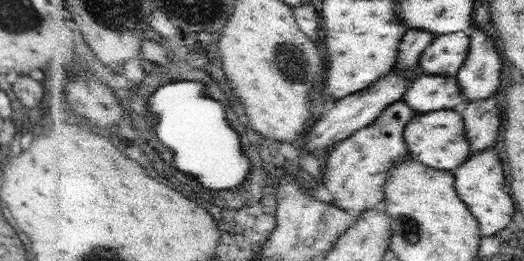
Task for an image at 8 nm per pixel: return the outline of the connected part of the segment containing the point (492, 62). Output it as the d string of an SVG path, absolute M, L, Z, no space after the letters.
M473 24L468 32L472 37L471 53L458 75L459 80L465 89L465 96L471 101L489 99L499 89L503 59L495 49L493 35L487 35L483 27Z

